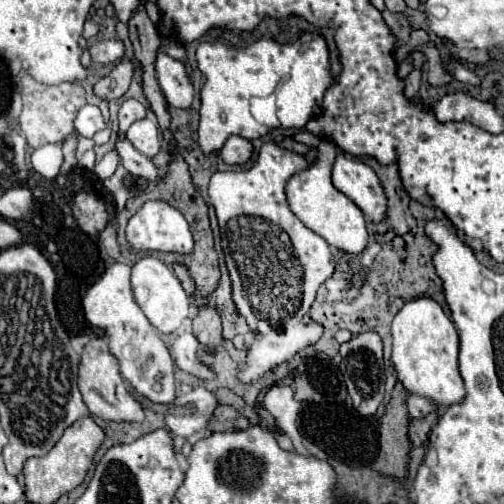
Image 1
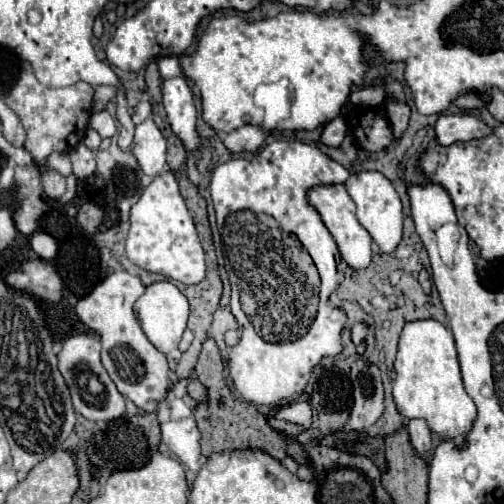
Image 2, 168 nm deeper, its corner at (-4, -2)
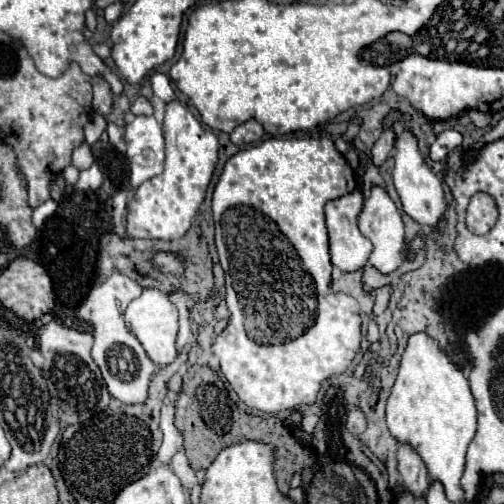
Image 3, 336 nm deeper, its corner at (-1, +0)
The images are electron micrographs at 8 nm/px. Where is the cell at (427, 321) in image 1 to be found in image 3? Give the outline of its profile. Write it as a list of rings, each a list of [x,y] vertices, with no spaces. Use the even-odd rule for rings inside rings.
[[[418,332],[408,340],[396,384],[388,398],[386,422],[390,434],[398,442],[406,442],[420,454],[428,468],[430,482],[440,482],[448,500],[462,502],[464,490],[460,478],[464,472],[466,448],[476,434],[476,406],[468,380],[460,368],[424,332]]]

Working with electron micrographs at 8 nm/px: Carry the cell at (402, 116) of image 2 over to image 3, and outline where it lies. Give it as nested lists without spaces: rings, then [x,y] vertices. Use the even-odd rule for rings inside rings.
[[[394,128],[382,132],[378,142],[372,146],[372,164],[382,166],[386,158],[392,154],[392,150],[394,150]]]

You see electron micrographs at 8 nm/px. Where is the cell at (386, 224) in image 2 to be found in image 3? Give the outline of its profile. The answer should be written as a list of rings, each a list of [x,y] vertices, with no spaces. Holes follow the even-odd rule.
[[[374,186],[370,196],[364,202],[364,208],[358,218],[360,232],[374,244],[372,256],[370,256],[370,266],[374,266],[380,274],[390,274],[402,264],[402,250],[404,250],[404,224],[400,218],[398,208],[394,206],[392,198],[382,190],[380,186]]]

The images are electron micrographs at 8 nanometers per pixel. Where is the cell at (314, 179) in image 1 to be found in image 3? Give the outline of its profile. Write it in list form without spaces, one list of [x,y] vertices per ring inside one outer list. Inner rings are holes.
[[[354,190],[352,194],[346,194],[342,198],[330,200],[326,204],[326,226],[328,226],[328,238],[330,238],[330,260],[332,266],[340,268],[342,272],[356,272],[366,266],[368,256],[372,252],[372,242],[364,238],[358,230],[358,214],[364,206],[364,192]]]

